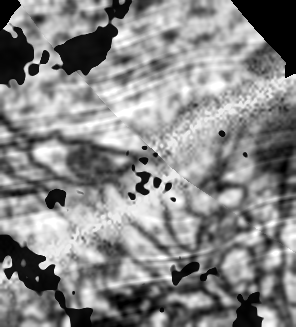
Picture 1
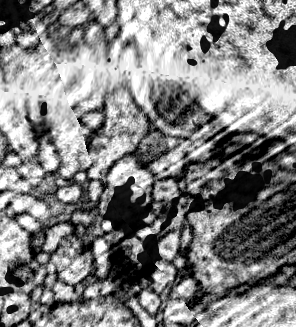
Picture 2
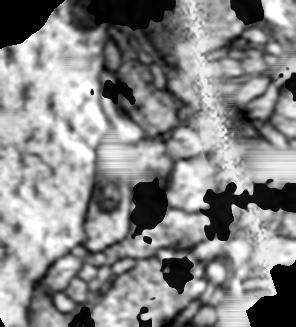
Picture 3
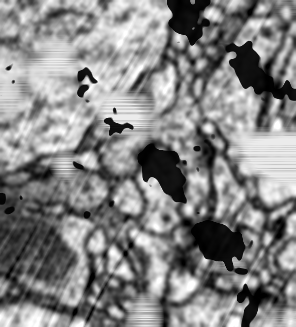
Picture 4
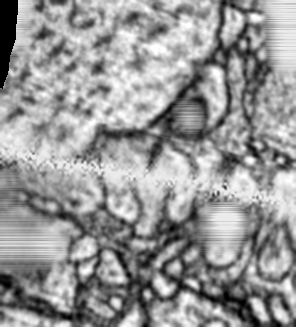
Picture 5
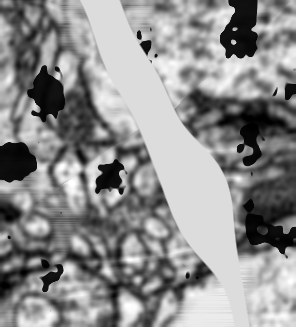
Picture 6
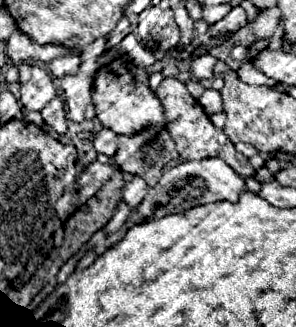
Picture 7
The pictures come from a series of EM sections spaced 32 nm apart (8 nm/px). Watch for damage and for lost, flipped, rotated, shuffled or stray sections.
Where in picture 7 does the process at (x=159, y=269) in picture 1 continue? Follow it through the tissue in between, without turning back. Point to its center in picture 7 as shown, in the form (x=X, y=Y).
(x=195, y=136)

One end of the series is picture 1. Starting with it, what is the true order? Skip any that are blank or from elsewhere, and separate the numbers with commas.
1, 6, 5, 4, 3, 2, 7

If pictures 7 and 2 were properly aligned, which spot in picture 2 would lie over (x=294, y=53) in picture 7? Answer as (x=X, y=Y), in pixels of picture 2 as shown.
(x=5, y=139)

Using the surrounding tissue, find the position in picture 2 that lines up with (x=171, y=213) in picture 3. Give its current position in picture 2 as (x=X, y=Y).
(x=124, y=146)

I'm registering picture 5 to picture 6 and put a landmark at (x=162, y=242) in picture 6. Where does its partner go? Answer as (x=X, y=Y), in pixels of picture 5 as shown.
(x=76, y=265)

